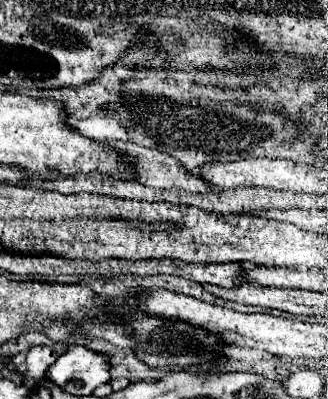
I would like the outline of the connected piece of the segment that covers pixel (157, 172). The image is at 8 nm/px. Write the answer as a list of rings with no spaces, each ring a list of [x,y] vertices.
[[[102,140],[104,144],[110,144],[112,148],[120,148],[124,154],[128,154],[130,162],[138,170],[136,180],[140,180],[144,186],[150,188],[180,188],[186,192],[210,192],[214,186],[200,176],[188,172],[176,158],[172,158],[166,152],[142,148],[138,144],[130,142],[116,142],[116,140]]]

